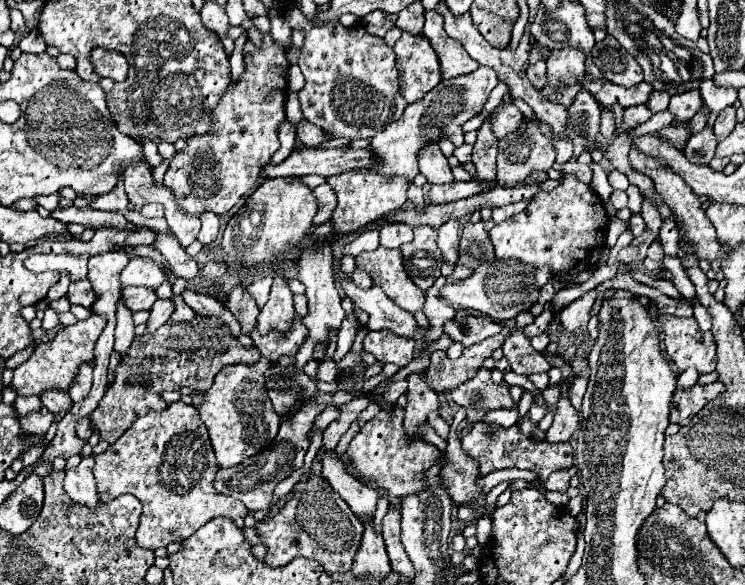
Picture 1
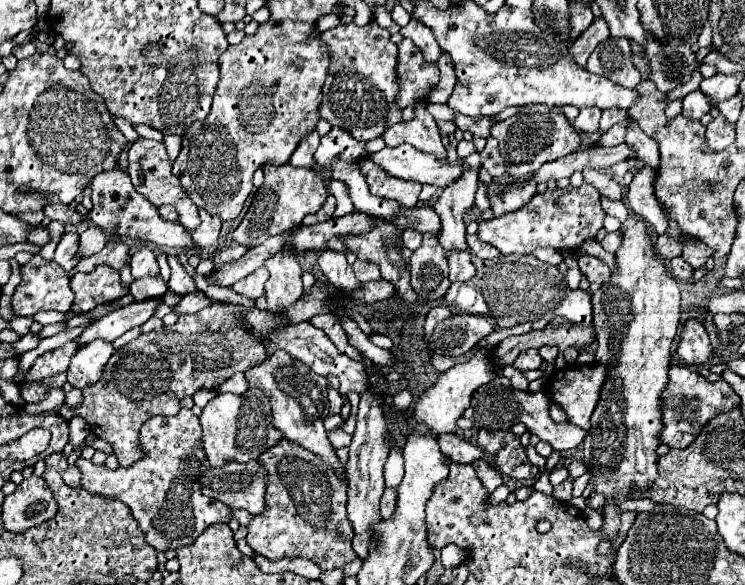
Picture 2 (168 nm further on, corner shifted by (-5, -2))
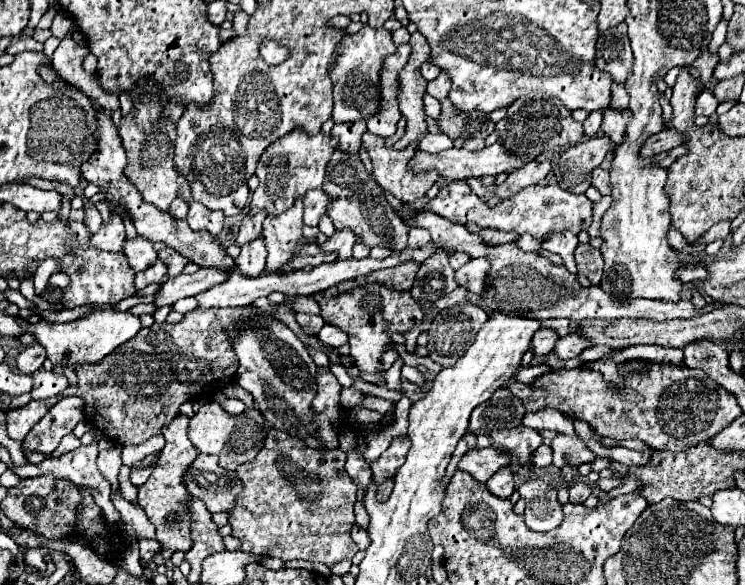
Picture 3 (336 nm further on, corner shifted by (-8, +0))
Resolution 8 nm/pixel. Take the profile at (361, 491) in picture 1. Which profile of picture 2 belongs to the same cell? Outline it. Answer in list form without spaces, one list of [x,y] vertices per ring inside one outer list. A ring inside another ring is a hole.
[[[277,351],[273,357],[267,357],[261,365],[245,371],[245,377],[249,381],[249,387],[261,387],[269,397],[271,411],[273,411],[273,425],[283,433],[283,437],[323,457],[323,461],[327,461],[327,465],[331,465],[335,473],[341,479],[345,479],[347,473],[341,467],[335,447],[331,445],[327,431],[323,427],[323,419],[329,415],[327,379],[307,369],[307,365],[303,365],[299,359],[293,359],[285,351]]]

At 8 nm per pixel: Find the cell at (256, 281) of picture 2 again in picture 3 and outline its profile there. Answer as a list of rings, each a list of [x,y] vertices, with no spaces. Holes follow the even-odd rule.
[[[262,235],[240,247],[236,265],[238,265],[238,273],[242,273],[244,277],[256,277],[262,273],[262,269],[266,267],[266,247]]]

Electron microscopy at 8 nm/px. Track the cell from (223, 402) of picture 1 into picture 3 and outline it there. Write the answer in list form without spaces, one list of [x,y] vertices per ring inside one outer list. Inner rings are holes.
[[[208,401],[206,405],[202,405],[198,409],[198,413],[190,419],[190,441],[192,445],[200,451],[200,453],[208,453],[208,455],[216,455],[218,457],[218,465],[228,469],[228,471],[236,471],[238,465],[248,463],[250,459],[256,457],[256,453],[262,447],[262,441],[268,433],[268,429],[264,429],[264,417],[260,411],[256,409],[248,409],[242,415],[228,415],[218,403]]]

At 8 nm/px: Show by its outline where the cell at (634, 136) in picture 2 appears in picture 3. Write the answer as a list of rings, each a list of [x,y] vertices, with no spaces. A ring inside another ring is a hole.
[[[604,107],[602,109],[602,133],[608,135],[616,145],[622,143],[624,139],[624,131],[626,131],[626,123],[630,121],[630,111],[612,111],[612,107]]]

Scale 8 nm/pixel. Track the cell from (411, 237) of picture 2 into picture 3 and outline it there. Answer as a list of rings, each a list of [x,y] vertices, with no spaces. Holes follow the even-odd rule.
[[[420,227],[410,229],[410,237],[408,237],[408,245],[410,245],[410,247],[422,247],[422,245],[426,245],[426,243],[430,243],[430,241],[432,241],[430,231],[420,229]]]

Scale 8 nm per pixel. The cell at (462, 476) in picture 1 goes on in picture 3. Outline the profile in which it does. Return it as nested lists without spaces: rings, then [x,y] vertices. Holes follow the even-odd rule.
[[[500,469],[494,477],[488,479],[486,489],[500,497],[500,499],[510,499],[510,495],[514,493],[514,479],[512,479],[512,471],[510,469]]]

